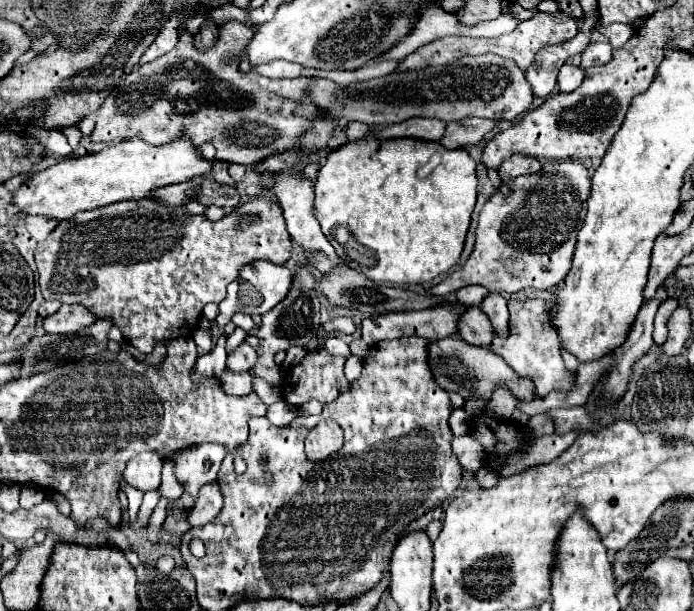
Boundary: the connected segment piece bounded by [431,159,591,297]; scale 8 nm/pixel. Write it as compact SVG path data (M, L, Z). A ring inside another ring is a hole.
M547 161L539 173L517 177L511 183L503 183L493 197L483 205L477 225L477 241L467 263L445 277L437 287L431 289L433 295L451 297L455 291L467 285L483 285L493 293L517 293L525 287L551 289L563 281L567 269L571 269L571 255L577 241L577 231L581 229L587 215L587 199L591 193L591 177L583 163L579 161Z

